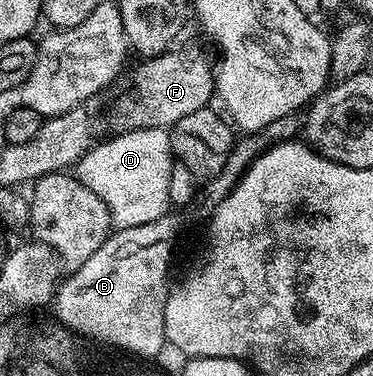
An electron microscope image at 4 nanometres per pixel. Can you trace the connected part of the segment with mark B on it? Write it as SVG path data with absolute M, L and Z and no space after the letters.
M168 212L157 218L154 223L143 226L120 228L110 234L83 262L83 266L72 269L58 283L53 295L51 310L56 323L71 326L71 330L78 337L90 336L101 344L110 344L113 348L125 350L145 358L157 355L167 341L165 338L166 300L169 297L171 279L169 268L177 238L183 228L182 216L177 212Z

